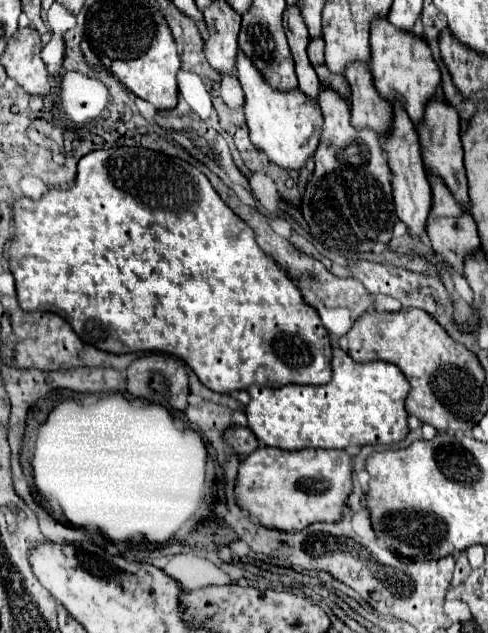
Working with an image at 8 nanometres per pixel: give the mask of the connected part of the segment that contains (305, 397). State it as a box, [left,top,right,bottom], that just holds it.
[246,346,410,450]

